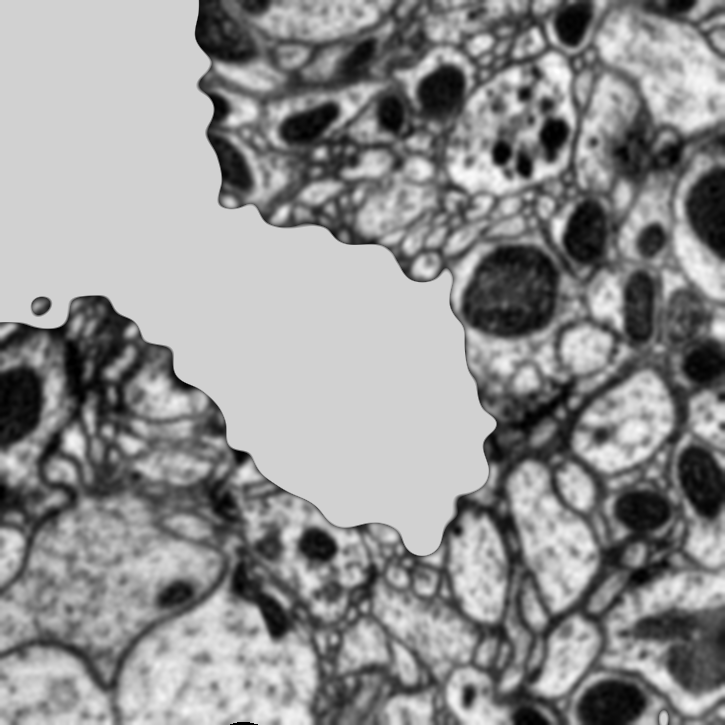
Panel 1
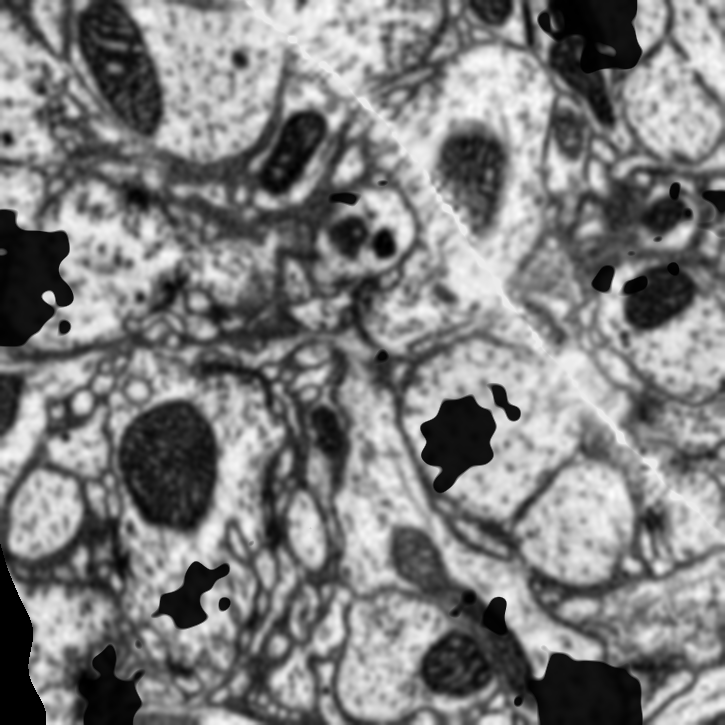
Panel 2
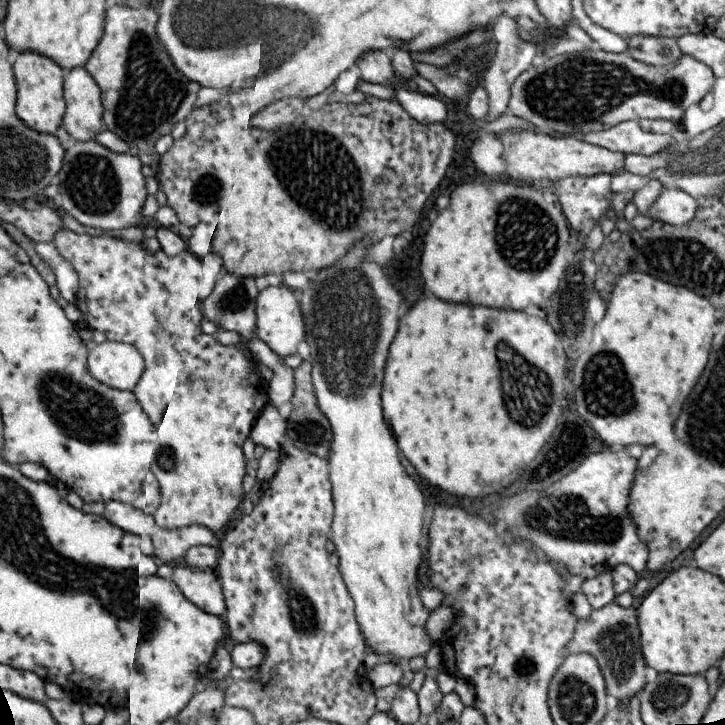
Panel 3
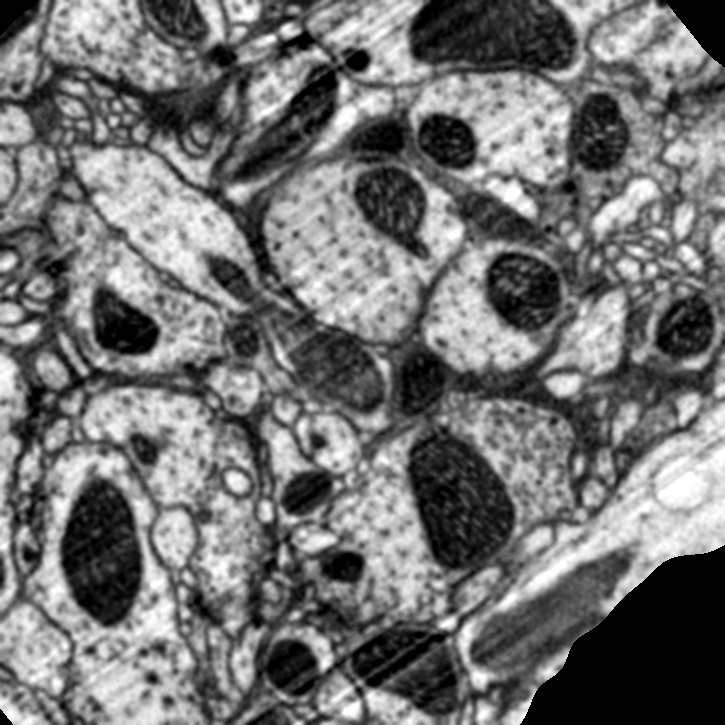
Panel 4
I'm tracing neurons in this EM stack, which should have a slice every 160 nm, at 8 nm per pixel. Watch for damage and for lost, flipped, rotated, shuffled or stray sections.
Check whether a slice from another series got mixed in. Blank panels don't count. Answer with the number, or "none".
1

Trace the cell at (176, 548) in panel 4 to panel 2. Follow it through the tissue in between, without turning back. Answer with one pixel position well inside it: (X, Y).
(84, 451)

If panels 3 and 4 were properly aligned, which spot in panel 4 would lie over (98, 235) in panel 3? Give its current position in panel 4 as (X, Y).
(260, 634)

